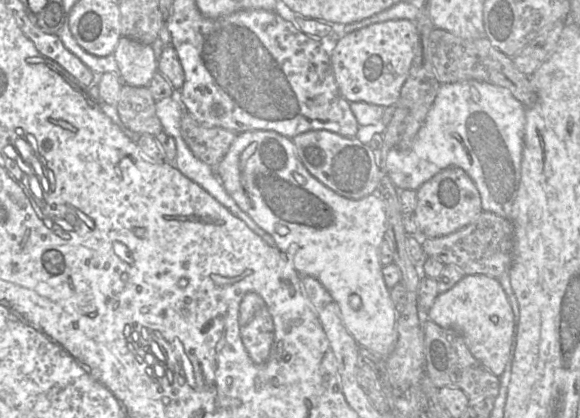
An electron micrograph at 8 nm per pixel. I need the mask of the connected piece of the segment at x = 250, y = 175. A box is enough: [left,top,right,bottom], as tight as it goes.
[216,131,398,357]

